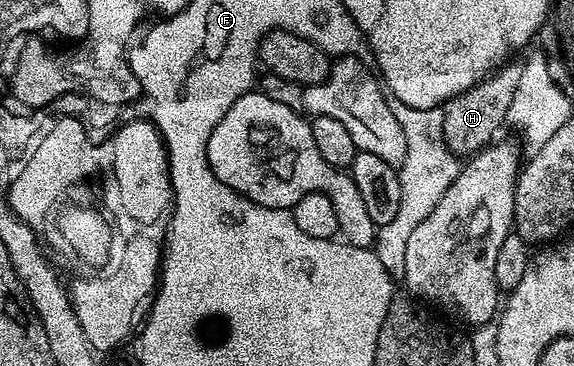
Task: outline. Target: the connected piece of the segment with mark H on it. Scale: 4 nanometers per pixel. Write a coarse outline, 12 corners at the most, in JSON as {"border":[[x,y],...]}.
{"border":[[509,60],[444,103],[442,136],[467,160],[507,123],[522,70]]}

